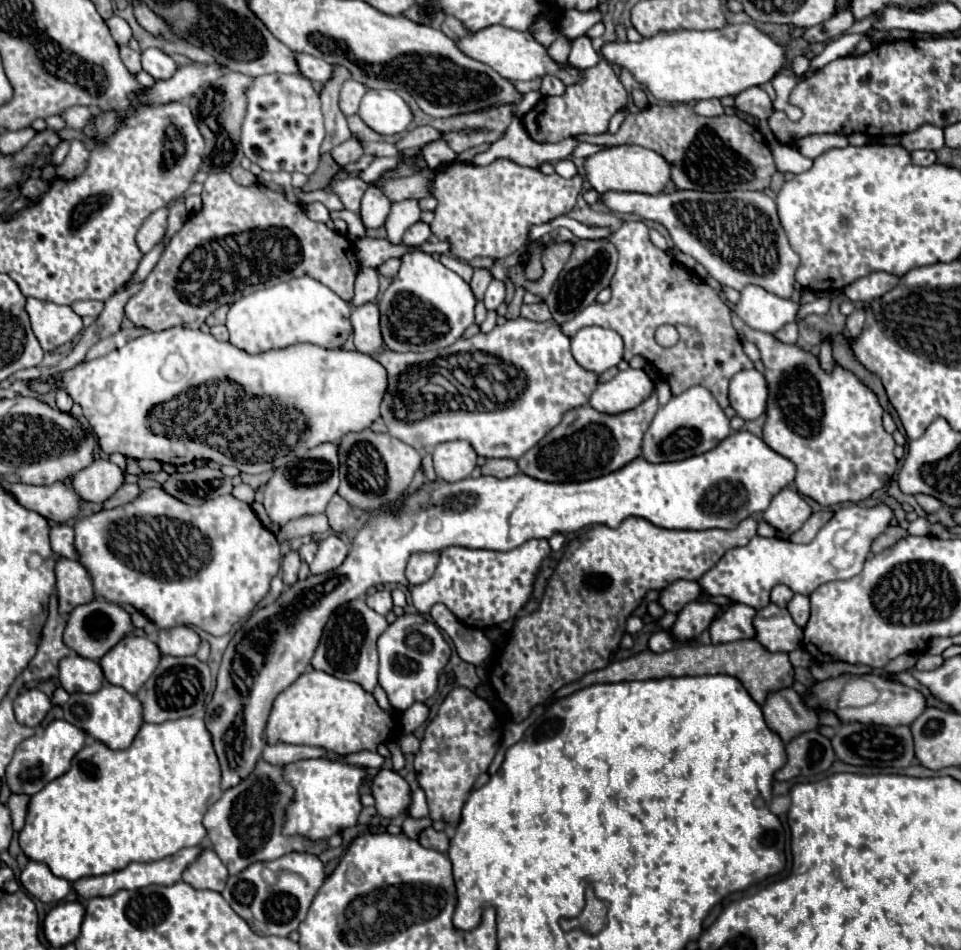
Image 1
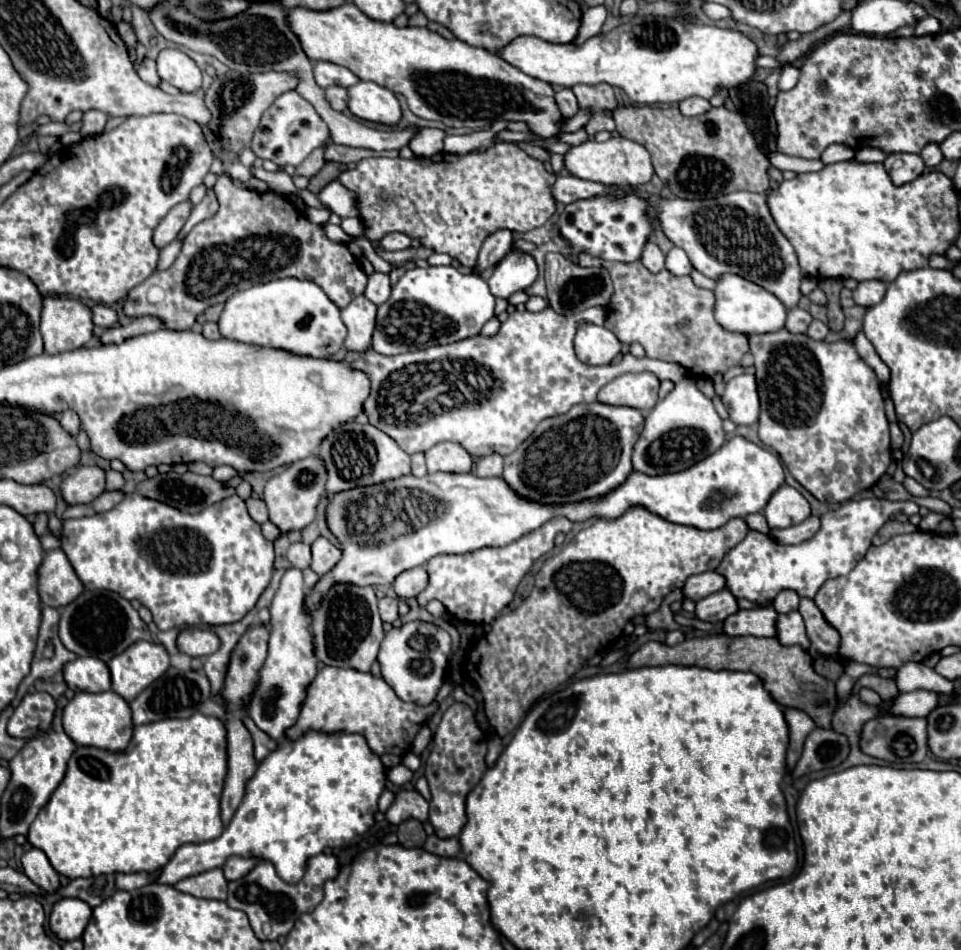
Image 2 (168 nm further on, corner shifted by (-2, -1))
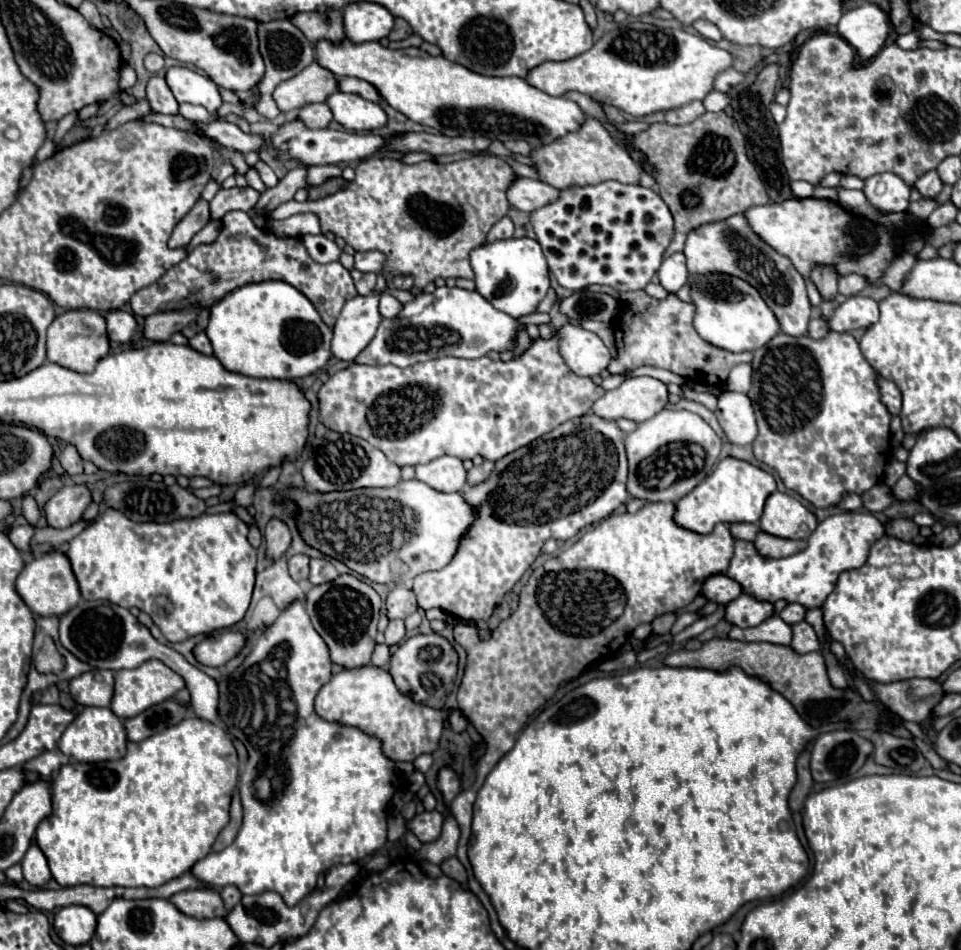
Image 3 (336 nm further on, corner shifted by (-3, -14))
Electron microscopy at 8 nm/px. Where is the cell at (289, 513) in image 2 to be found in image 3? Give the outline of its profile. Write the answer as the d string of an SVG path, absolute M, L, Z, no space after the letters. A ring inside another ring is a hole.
M271 518L267 528L265 528L265 544L267 544L267 556L273 560L279 560L285 550L291 546L291 532L289 526L279 520L279 518Z

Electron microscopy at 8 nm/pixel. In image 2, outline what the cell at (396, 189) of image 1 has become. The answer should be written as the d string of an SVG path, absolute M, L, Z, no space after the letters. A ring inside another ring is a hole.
M338 181L328 183L320 193L318 199L322 205L326 205L332 213L336 213L338 217L356 217L360 219L360 213L356 209L356 195L352 191L348 191L346 187L342 187Z

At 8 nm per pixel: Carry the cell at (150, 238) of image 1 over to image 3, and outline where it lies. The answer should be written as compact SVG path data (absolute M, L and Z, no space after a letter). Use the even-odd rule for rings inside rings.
M199 200L189 214L173 228L173 234L169 238L169 248L183 248L189 244L189 240L209 224L209 204L205 200Z

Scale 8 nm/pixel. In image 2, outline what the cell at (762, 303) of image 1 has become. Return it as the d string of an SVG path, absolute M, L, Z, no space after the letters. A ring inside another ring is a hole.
M720 275L714 287L714 317L726 331L736 331L744 335L778 331L786 323L786 307L764 287L740 277L740 275Z

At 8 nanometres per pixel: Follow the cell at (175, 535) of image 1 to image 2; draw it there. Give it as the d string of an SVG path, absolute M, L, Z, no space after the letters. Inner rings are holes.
M130 493L130 495L124 495L124 499L112 511L92 515L92 517L80 517L80 519L64 521L60 541L62 541L62 551L68 555L76 575L80 577L80 581L84 583L86 589L108 589L108 591L114 591L114 593L122 595L124 599L138 599L144 607L148 607L152 611L154 623L162 631L174 629L174 627L184 627L184 625L188 625L188 627L194 627L194 625L226 625L226 623L240 621L256 605L258 597L268 587L272 571L274 571L274 547L272 547L272 541L264 539L264 535L260 531L260 525L248 515L246 503L238 495L226 497L220 503L214 503L212 507L206 507L202 513L188 515L188 513L176 511L174 507L168 507L168 505L164 505L160 501L152 501L152 499L146 499L146 497L138 495L138 493Z

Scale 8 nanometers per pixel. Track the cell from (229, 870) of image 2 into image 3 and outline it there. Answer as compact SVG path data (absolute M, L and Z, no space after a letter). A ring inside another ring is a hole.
M223 886L223 888L219 890L219 894L221 894L227 910L231 910L231 908L237 904L237 900L241 898L241 892L239 892L237 886Z

